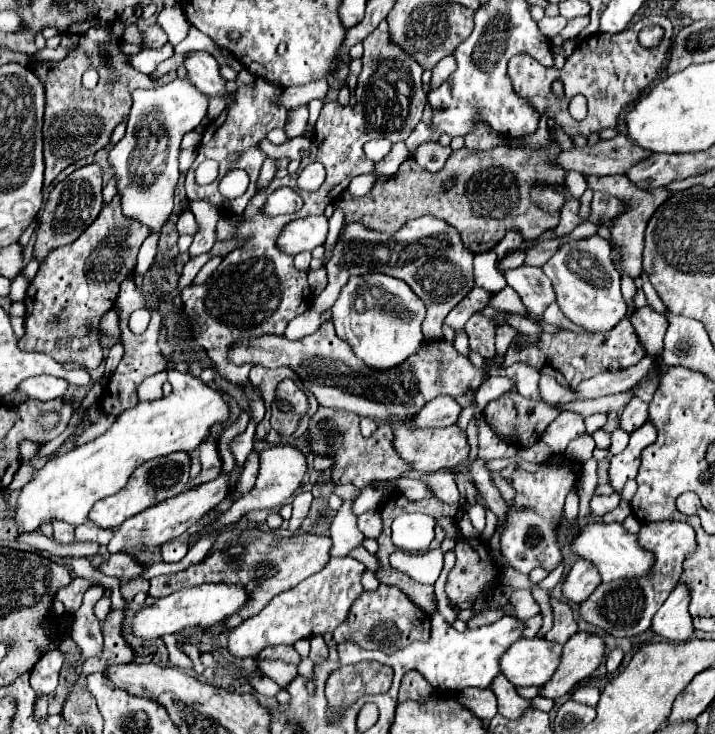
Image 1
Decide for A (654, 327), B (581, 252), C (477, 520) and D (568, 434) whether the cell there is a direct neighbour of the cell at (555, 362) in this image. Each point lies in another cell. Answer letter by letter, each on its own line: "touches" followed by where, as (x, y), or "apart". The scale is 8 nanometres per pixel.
A: touches (637, 335)
B: touches (608, 330)
C: apart
D: apart

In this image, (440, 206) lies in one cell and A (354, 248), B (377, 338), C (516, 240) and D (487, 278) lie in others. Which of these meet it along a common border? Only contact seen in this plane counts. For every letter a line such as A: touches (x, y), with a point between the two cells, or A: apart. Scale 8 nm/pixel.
A: touches (409, 221)
B: apart
C: touches (505, 234)
D: touches (484, 251)

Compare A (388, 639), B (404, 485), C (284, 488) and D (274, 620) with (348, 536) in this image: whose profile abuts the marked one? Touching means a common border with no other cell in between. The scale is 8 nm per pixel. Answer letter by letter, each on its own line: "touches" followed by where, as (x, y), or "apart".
A: apart
B: apart
C: apart
D: touches (339, 556)

